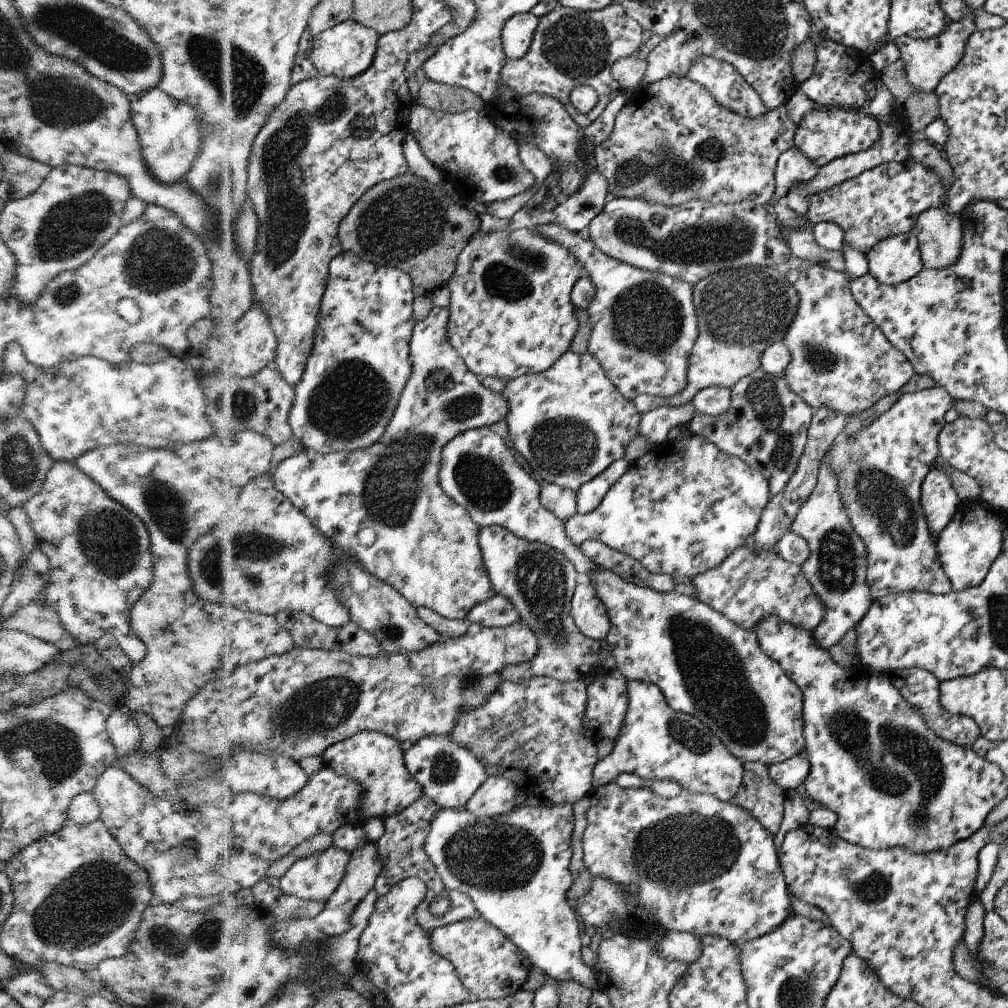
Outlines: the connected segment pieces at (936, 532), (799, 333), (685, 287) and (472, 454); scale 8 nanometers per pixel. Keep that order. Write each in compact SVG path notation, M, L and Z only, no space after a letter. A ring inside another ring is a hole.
M944 466L930 469L922 484L921 507L925 510L930 532L938 540L942 530L950 524L960 508L957 490L954 490L950 476L944 472Z
M794 260L789 265L785 265L784 270L786 271L786 282L790 282L797 290L799 302L794 321L790 324L790 329L786 332L786 337L781 341L788 349L788 352L790 352L790 364L787 364L786 368L782 370L782 378L786 379L786 384L790 386L790 390L794 391L794 394L799 394L800 398L805 399L808 403L808 406L813 407L814 412L824 406L824 408L830 408L830 410L836 412L836 414L844 414L844 416L854 418L859 415L860 412L864 412L864 410L868 410L868 408L874 406L880 398L890 396L890 394L896 394L896 392L914 376L916 371L914 370L913 363L909 361L909 358L906 358L905 354L902 354L901 350L898 350L898 347L895 347L893 343L886 338L881 327L879 327L857 303L853 296L852 288L850 287L850 278L845 273L801 260Z
M544 224L538 228L546 240L558 242L573 252L574 258L582 262L584 273L597 287L597 296L588 306L592 334L589 338L588 352L598 359L602 370L628 399L641 394L668 397L686 388L689 372L689 358L692 347L698 338L699 330L693 301L694 285L673 276L644 270L630 263L619 261L601 251L592 240L582 238L578 232L560 228L556 224Z
M490 427L470 429L454 438L443 453L441 483L445 491L466 507L479 527L500 525L513 531L518 538L539 542L562 551L580 574L594 574L597 564L570 542L565 523L538 502L540 486L516 462L514 452Z

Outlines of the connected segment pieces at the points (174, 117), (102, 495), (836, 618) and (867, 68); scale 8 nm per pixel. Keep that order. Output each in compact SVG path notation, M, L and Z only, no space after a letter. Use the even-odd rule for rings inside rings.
M154 87L139 99L131 99L130 119L138 135L144 164L148 166L150 174L168 186L178 183L202 150L202 128L196 108L192 108L188 102L180 102L177 98L168 96L160 87Z
M55 461L54 466L52 466L50 472L46 475L44 484L42 484L42 488L38 491L38 494L30 498L30 500L24 504L23 508L33 526L37 546L40 546L40 550L42 550L50 560L50 580L44 590L46 593L46 602L48 606L54 608L56 614L60 616L60 622L62 622L62 626L64 626L66 632L68 632L74 640L78 640L82 646L95 644L95 642L105 634L111 634L118 640L122 650L124 650L134 665L142 662L144 656L146 656L147 648L144 642L142 642L130 628L130 612L133 606L138 602L138 599L150 588L153 579L154 560L152 560L150 552L151 538L146 525L121 502L116 502L116 500L110 498L97 482L94 482L90 476L86 476L78 466L74 466L72 461Z
M826 456L822 458L816 486L808 496L808 500L798 510L798 514L794 516L794 522L790 524L788 530L801 535L809 543L810 557L801 566L802 574L812 585L814 594L826 606L825 618L822 618L821 624L816 626L814 640L818 642L818 646L829 650L866 616L870 606L873 606L874 599L866 582L868 564L866 545L852 528L848 514L842 506L836 472L824 462L824 458Z
M814 29L810 38L816 42L817 60L812 76L800 83L800 92L817 105L855 107L868 112L870 104L877 97L878 87L883 84L880 73L872 66L870 55L822 37Z

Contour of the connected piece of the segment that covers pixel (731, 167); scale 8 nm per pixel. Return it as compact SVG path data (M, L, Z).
M670 76L657 81L653 87L642 88L639 92L633 92L624 108L616 114L612 134L604 142L600 142L594 149L594 166L608 182L608 190L611 197L642 198L652 203L660 203L666 206L676 206L690 202L693 199L710 200L714 204L734 204L742 201L753 201L760 206L766 206L774 196L775 191L775 168L780 154L785 153L794 147L794 134L797 132L797 125L790 120L786 104L778 108L769 108L764 116L758 118L744 118L736 114L734 110L726 110L717 102L708 90L700 83L692 82L687 76Z

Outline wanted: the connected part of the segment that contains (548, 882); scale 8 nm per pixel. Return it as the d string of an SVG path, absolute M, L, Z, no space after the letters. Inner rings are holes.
M541 803L540 806L522 805L508 812L508 814L502 814L500 816L479 817L470 814L468 809L464 810L448 810L442 809L438 812L436 820L432 827L432 832L427 838L427 851L430 858L434 861L434 864L438 867L439 873L444 878L447 887L451 892L460 890L470 895L472 902L480 912L482 919L489 922L492 926L498 927L498 930L503 931L510 939L522 950L525 951L526 956L530 959L530 962L534 967L542 970L545 977L554 978L561 982L574 980L588 988L588 990L598 990L598 982L593 968L588 968L584 960L582 960L582 946L580 946L580 926L576 922L576 914L572 912L572 908L568 906L568 900L566 900L566 892L568 888L572 886L572 858L573 858L573 830L574 830L574 808L571 804L556 805L553 803Z

